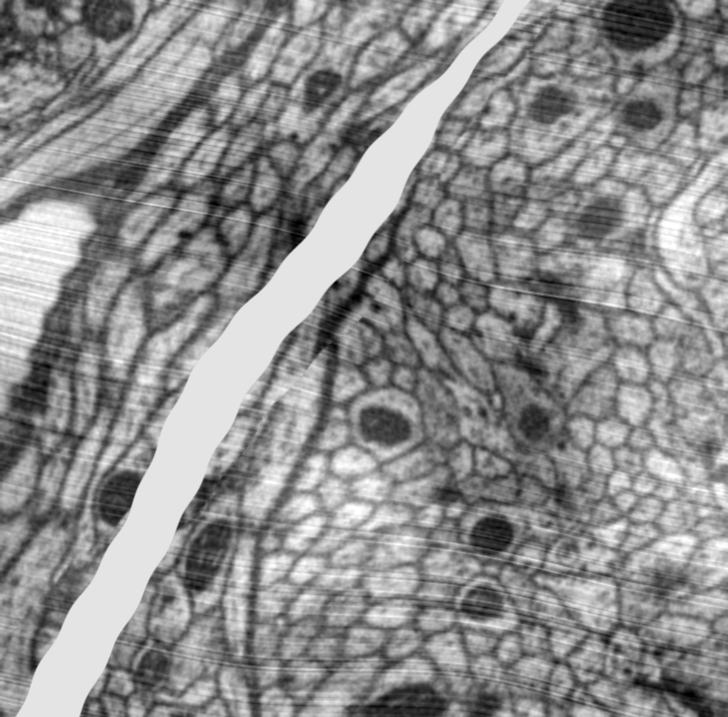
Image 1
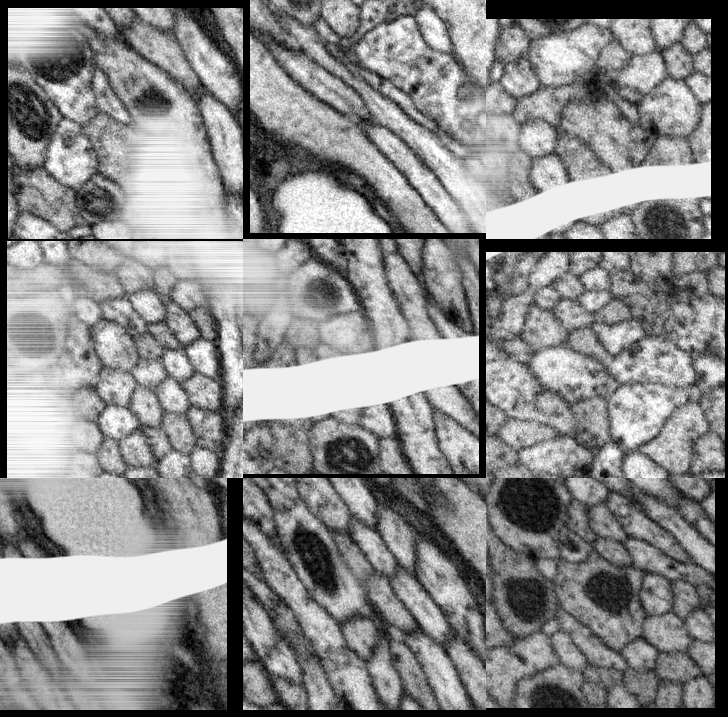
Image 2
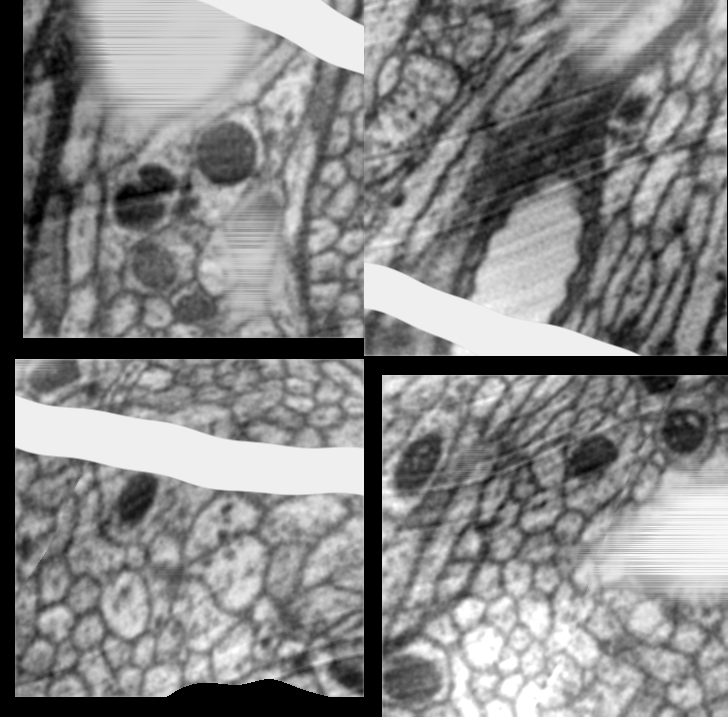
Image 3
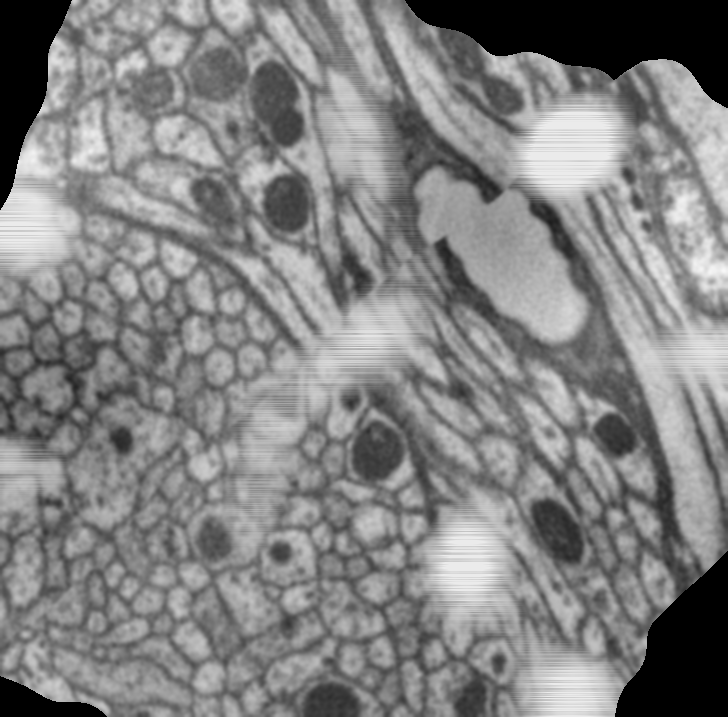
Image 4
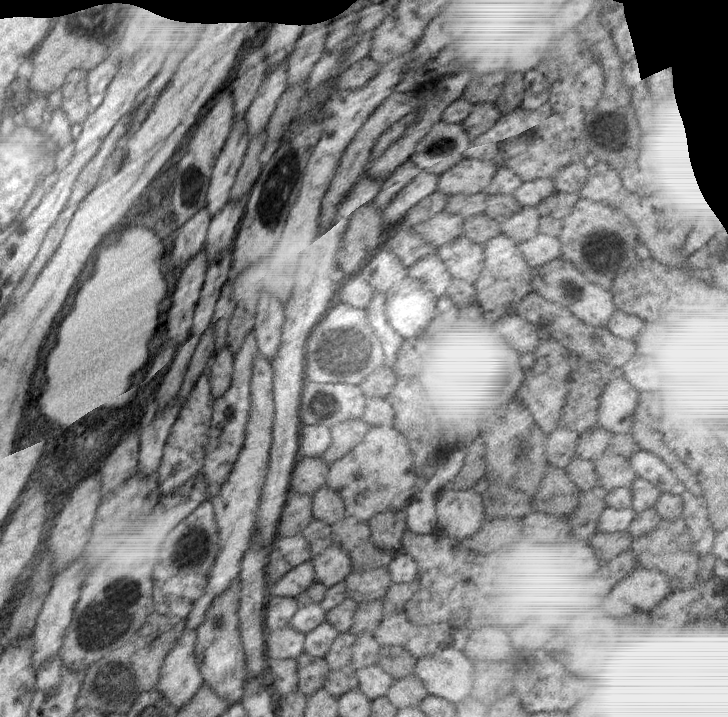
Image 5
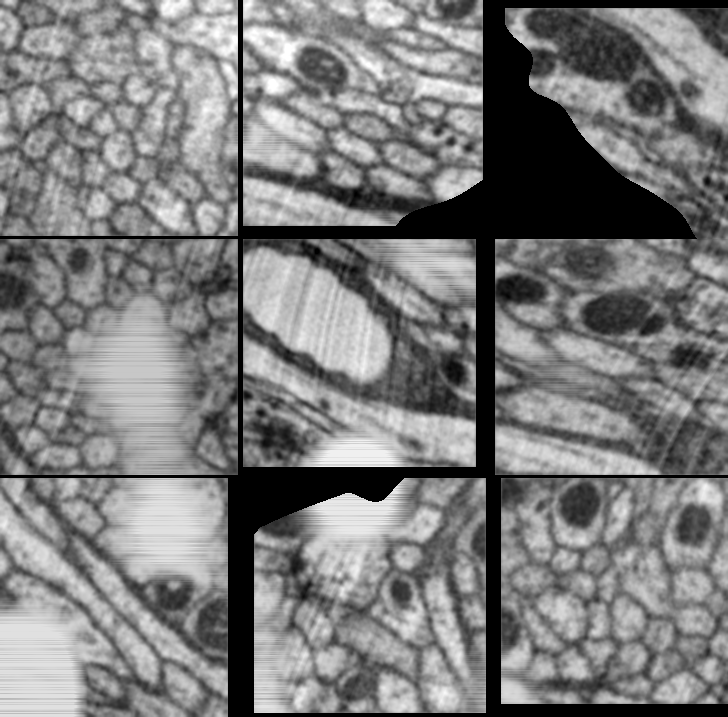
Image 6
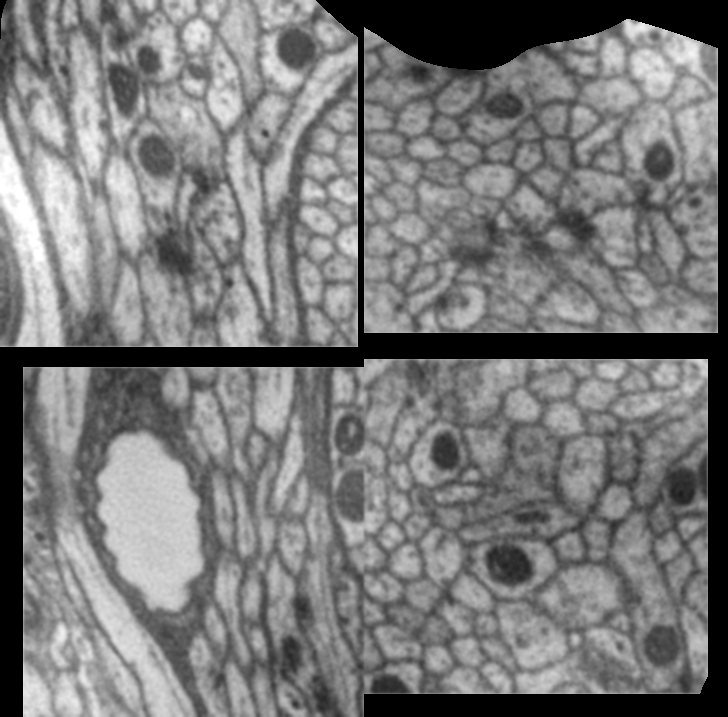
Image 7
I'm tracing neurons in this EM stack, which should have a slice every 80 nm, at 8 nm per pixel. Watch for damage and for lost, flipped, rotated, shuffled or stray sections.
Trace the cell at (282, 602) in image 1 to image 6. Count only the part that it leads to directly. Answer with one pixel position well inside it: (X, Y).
(20, 408)

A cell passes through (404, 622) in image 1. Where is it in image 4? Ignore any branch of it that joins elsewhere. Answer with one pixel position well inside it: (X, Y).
(66, 320)

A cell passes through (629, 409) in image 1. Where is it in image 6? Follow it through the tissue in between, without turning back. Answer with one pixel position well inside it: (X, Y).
(170, 211)

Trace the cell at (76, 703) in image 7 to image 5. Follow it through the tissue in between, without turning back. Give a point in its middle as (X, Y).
(76, 103)

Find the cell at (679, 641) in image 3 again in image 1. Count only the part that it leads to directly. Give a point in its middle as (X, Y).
(644, 297)

